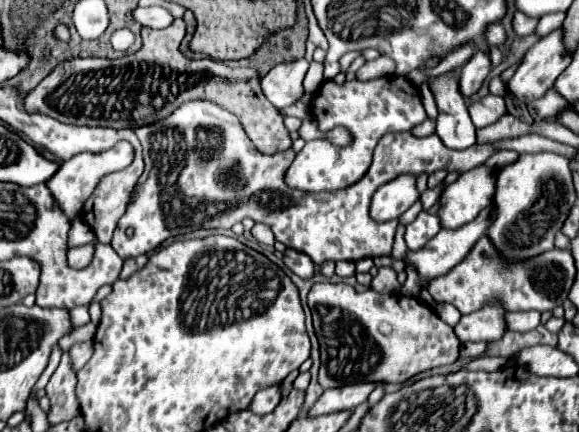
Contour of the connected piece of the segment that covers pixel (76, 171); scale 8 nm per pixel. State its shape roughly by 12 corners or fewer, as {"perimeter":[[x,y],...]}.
{"perimeter":[[129,142],[61,164],[47,182],[73,220],[99,180],[133,160]]}

